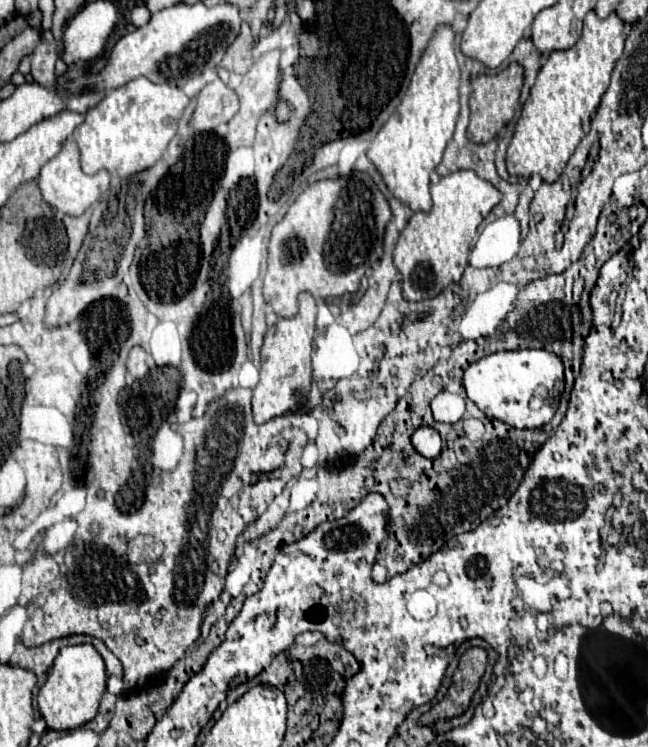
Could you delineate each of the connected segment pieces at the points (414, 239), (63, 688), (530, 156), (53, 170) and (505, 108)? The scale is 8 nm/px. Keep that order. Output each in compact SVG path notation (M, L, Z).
M473 169L453 171L431 183L433 207L429 213L417 211L399 235L393 261L401 271L403 297L409 301L431 299L449 283L461 279L467 263L471 241L483 217L501 201L501 191L481 179Z
M91 643L61 647L47 675L47 681L43 683L37 697L39 711L45 717L47 727L55 731L69 731L91 721L97 715L99 701L105 693L105 685L107 685L107 673L103 657Z
M589 11L579 41L565 51L549 55L547 63L539 69L507 149L507 169L511 175L531 177L537 173L547 183L559 179L579 141L589 133L591 115L609 87L609 77L623 53L623 45L625 35L619 15L613 13L607 19L599 19L595 11Z
M71 137L65 139L59 155L51 159L41 169L41 175L39 175L39 189L43 199L59 213L65 213L65 215L83 215L85 209L89 209L101 197L103 187L109 187L109 173L99 171L97 175L85 175L79 165L79 145Z
M511 63L507 69L495 75L479 75L473 81L473 93L469 99L471 105L471 123L469 123L469 139L473 143L487 143L499 135L503 125L513 119L515 107L519 103L519 93L523 87L523 67L519 63Z

